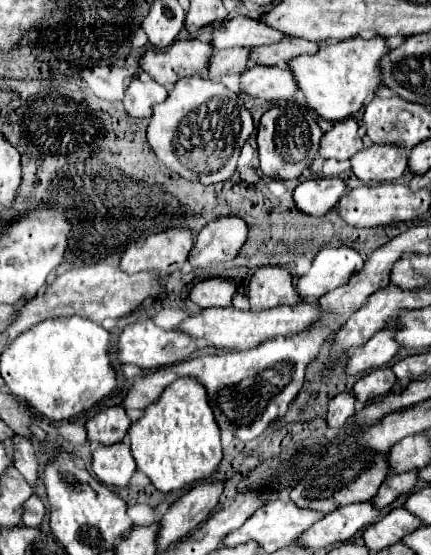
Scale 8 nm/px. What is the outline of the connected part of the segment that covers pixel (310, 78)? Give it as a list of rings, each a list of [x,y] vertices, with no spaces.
[[[347,38],[337,44],[321,46],[315,54],[303,54],[295,56],[289,62],[289,68],[293,72],[293,78],[303,92],[307,106],[313,108],[321,118],[339,122],[343,118],[353,116],[365,102],[365,98],[381,86],[381,74],[379,74],[379,60],[387,52],[385,40],[375,38]]]

